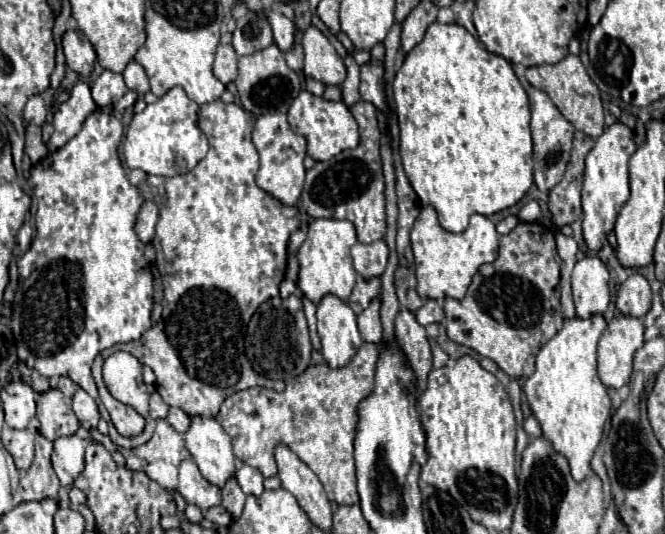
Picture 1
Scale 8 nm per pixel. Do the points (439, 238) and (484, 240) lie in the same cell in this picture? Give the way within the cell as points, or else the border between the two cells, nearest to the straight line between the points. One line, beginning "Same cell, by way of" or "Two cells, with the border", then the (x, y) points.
Same cell, by way of (450, 239), (471, 257)

